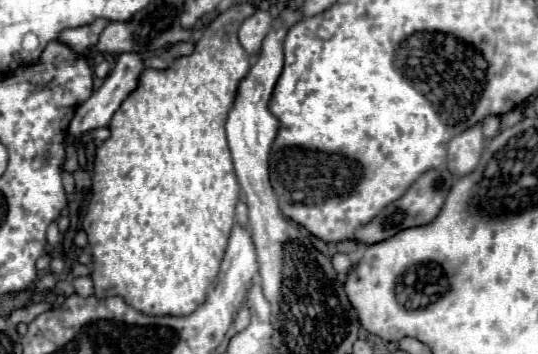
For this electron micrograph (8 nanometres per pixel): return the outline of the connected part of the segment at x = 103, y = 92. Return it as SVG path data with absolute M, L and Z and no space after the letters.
M123 53L123 55L119 55L115 69L103 81L103 85L97 91L93 91L93 95L77 107L75 117L71 119L71 125L69 125L69 135L71 137L79 137L85 131L91 131L91 129L97 129L97 127L105 127L111 121L111 115L127 99L127 95L133 93L139 87L139 77L141 77L143 71L145 71L145 65L143 65L143 59L139 55L135 55L135 53Z

